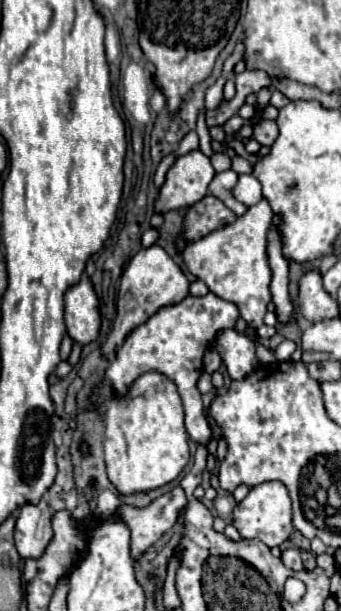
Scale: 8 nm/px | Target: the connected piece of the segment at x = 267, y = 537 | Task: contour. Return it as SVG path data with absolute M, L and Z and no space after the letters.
M267 481L251 487L249 495L237 503L233 511L233 525L243 539L259 539L267 547L281 545L293 531L291 525L291 497L281 481Z

